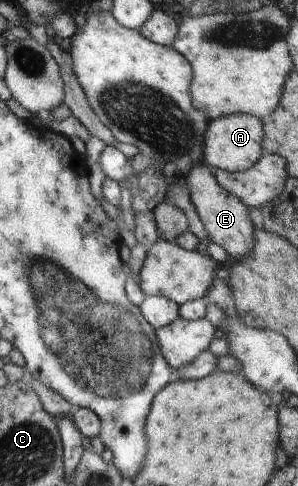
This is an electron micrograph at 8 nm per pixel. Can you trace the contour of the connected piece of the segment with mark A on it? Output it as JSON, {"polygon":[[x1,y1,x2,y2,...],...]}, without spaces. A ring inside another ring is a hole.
{"polygon":[[236,114,211,119,204,134,203,162,212,170,243,172,260,159,263,154,261,142,263,142,263,124,255,116]]}

